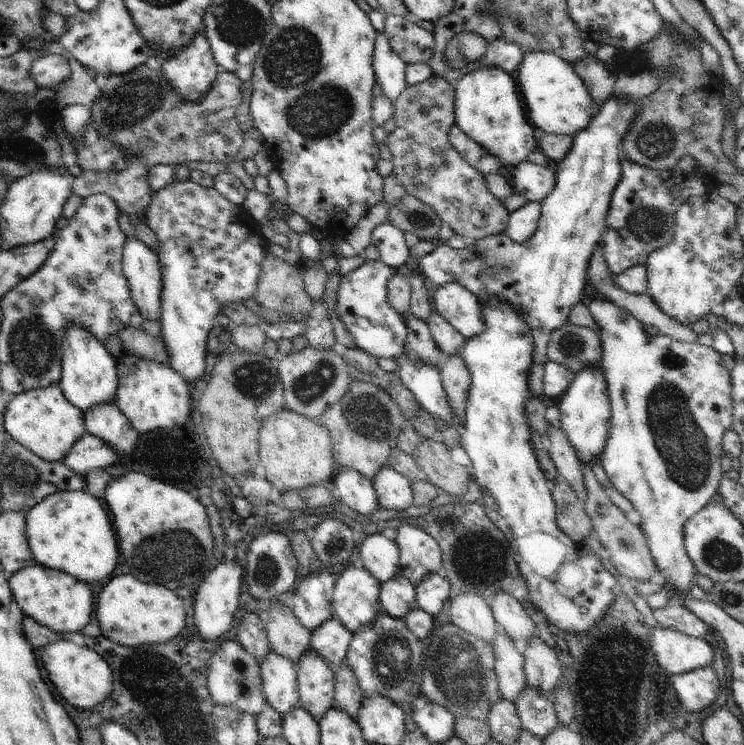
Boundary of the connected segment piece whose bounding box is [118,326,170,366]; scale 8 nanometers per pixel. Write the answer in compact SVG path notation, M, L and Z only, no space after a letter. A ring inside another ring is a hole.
M128 326L124 328L118 336L123 342L125 352L132 356L140 356L144 360L151 360L168 366L170 358L168 358L168 350L164 346L161 338L152 338L148 332L144 332L139 328Z

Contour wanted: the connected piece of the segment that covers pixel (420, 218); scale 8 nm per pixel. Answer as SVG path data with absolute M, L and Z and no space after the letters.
M406 193L388 213L389 223L404 232L414 232L420 241L438 240L441 218L431 206Z

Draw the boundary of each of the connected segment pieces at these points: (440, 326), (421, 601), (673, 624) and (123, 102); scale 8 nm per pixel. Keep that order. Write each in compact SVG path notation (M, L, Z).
M434 308L428 316L427 324L438 350L445 355L444 359L452 356L452 354L457 354L460 346L467 341L467 338L464 338L448 320L444 320L440 316L440 312L436 312Z
M430 572L420 581L415 592L416 607L422 608L436 618L442 612L451 590L448 580L442 578L440 572Z
M669 602L660 610L653 610L653 615L663 627L670 627L694 638L704 639L710 631L709 626L696 614L673 602Z
M142 64L134 68L132 72L120 74L120 76L107 76L108 82L101 90L102 96L91 107L90 122L98 130L100 138L110 138L114 145L119 145L131 152L133 158L128 162L129 167L122 172L83 172L74 178L71 195L82 198L96 193L107 194L118 205L120 214L136 221L144 221L146 208L152 202L153 190L148 184L148 170L156 164L177 165L188 162L223 162L226 165L236 158L236 154L242 150L244 144L244 132L236 122L236 110L242 102L242 80L234 72L221 70L214 80L212 88L200 102L190 102L178 96L164 72L154 70Z

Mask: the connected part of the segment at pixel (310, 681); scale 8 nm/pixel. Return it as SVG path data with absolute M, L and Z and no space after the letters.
M311 647L298 660L296 670L299 704L312 714L316 722L320 722L335 704L335 671Z

